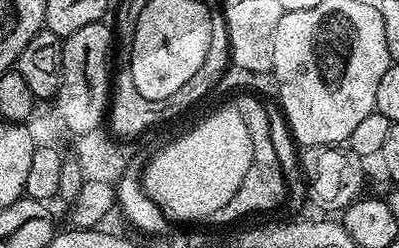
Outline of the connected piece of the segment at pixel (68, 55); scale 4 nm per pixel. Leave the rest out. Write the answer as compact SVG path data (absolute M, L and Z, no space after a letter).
M103 22L84 26L76 34L65 37L62 46L62 81L58 87L56 105L62 124L83 138L97 133L108 116L108 101L112 91L112 28Z

